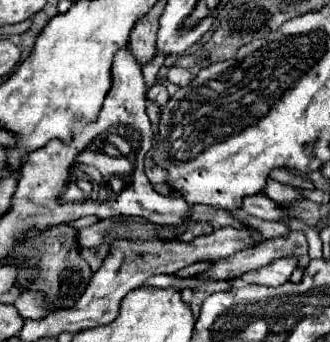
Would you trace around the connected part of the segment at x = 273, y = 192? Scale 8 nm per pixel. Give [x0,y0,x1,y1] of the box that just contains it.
[265,180,303,204]

